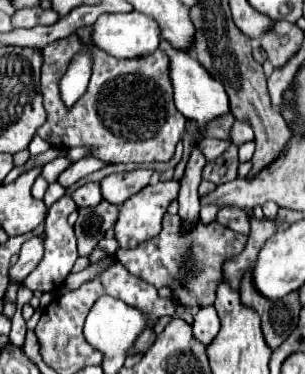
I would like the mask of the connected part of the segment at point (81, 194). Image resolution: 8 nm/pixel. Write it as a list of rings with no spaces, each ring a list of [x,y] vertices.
[[[87,182],[71,192],[77,206],[97,206],[101,202],[101,190],[97,182]]]

